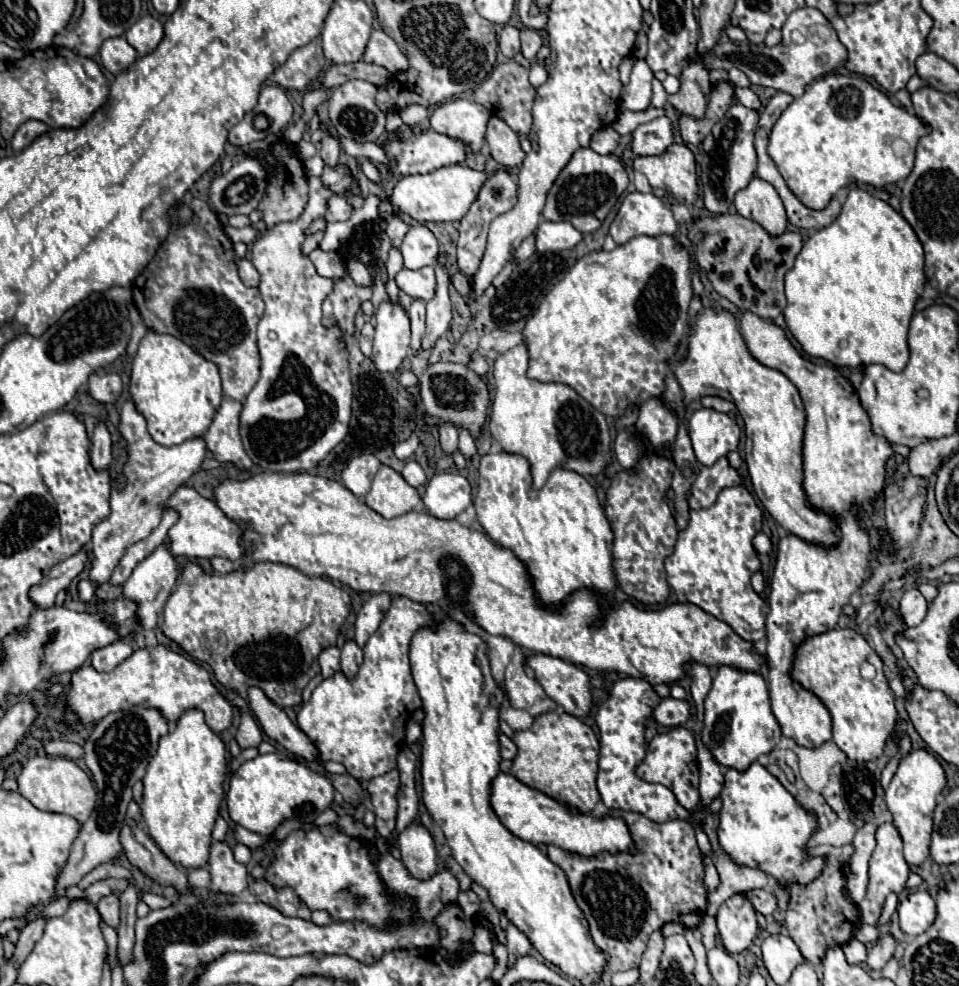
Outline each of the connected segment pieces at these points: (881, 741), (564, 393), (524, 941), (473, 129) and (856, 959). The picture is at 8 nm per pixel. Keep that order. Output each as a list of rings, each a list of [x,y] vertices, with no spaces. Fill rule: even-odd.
[[[834,628],[820,636],[812,636],[796,652],[792,678],[812,690],[826,704],[832,714],[832,742],[856,762],[880,758],[898,720],[894,694],[882,666],[884,664],[874,648],[850,628]],[[864,662],[870,662],[876,668],[876,676],[872,680],[866,680],[860,674],[860,666]]]
[[[518,344],[516,348],[508,350],[506,354],[500,354],[494,364],[494,400],[492,400],[492,414],[488,420],[488,432],[492,440],[500,444],[502,452],[508,454],[520,454],[530,462],[532,472],[532,488],[540,490],[550,472],[556,468],[566,468],[572,472],[578,472],[580,476],[600,476],[606,474],[606,470],[612,464],[612,434],[610,426],[602,412],[592,408],[584,398],[580,398],[572,388],[566,384],[542,384],[538,380],[530,380],[526,376],[528,370],[528,352],[524,344]]]
[[[510,924],[506,932],[508,932],[508,944],[506,944],[506,948],[508,948],[508,964],[512,964],[518,956],[528,954],[532,950],[532,942],[514,924]]]
[[[452,100],[434,108],[430,126],[438,134],[460,140],[466,148],[478,152],[486,144],[486,124],[490,116],[492,114],[474,100]]]
[[[852,940],[852,944],[844,946],[844,954],[850,964],[862,964],[866,960],[866,946],[858,940]]]

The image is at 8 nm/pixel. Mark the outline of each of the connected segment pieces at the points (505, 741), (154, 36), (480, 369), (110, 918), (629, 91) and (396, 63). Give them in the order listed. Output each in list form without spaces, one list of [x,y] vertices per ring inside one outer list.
[[[500,734],[500,754],[502,754],[502,758],[504,758],[504,760],[514,760],[516,752],[518,752],[516,744],[514,744],[508,736]]]
[[[144,16],[140,18],[128,32],[126,32],[126,40],[138,50],[138,54],[148,54],[152,52],[164,38],[164,26],[158,18],[154,16]]]
[[[472,352],[470,362],[468,362],[466,366],[468,366],[474,374],[478,374],[478,376],[486,376],[486,374],[488,374],[488,370],[490,370],[490,366],[488,366],[486,358],[484,358],[480,352]]]
[[[114,894],[104,896],[98,902],[98,912],[108,926],[112,926],[112,928],[120,926],[120,900],[118,900],[118,896],[114,896]]]
[[[636,60],[630,74],[630,82],[624,86],[620,94],[620,106],[634,112],[646,110],[652,98],[652,78],[654,74],[648,68],[646,60]]]
[[[374,30],[370,36],[370,42],[366,46],[366,54],[364,54],[364,62],[370,64],[378,64],[388,68],[392,74],[408,70],[408,58],[406,54],[398,48],[398,44],[384,34],[382,30]]]

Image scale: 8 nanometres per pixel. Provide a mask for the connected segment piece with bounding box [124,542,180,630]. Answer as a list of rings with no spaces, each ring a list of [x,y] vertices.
[[[164,542],[162,546],[158,546],[148,558],[144,558],[132,572],[132,576],[128,578],[128,582],[124,584],[124,594],[130,600],[136,600],[140,604],[140,622],[144,624],[144,630],[150,630],[156,626],[158,622],[158,612],[164,608],[168,596],[172,594],[174,586],[176,586],[176,578],[180,576],[178,564],[174,554],[170,552],[170,546]]]

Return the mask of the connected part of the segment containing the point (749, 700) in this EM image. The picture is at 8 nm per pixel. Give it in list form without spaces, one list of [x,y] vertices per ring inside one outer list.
[[[720,666],[704,700],[702,740],[718,764],[744,770],[760,754],[768,754],[780,742],[782,730],[772,714],[766,680],[760,672],[746,672],[734,666]]]

